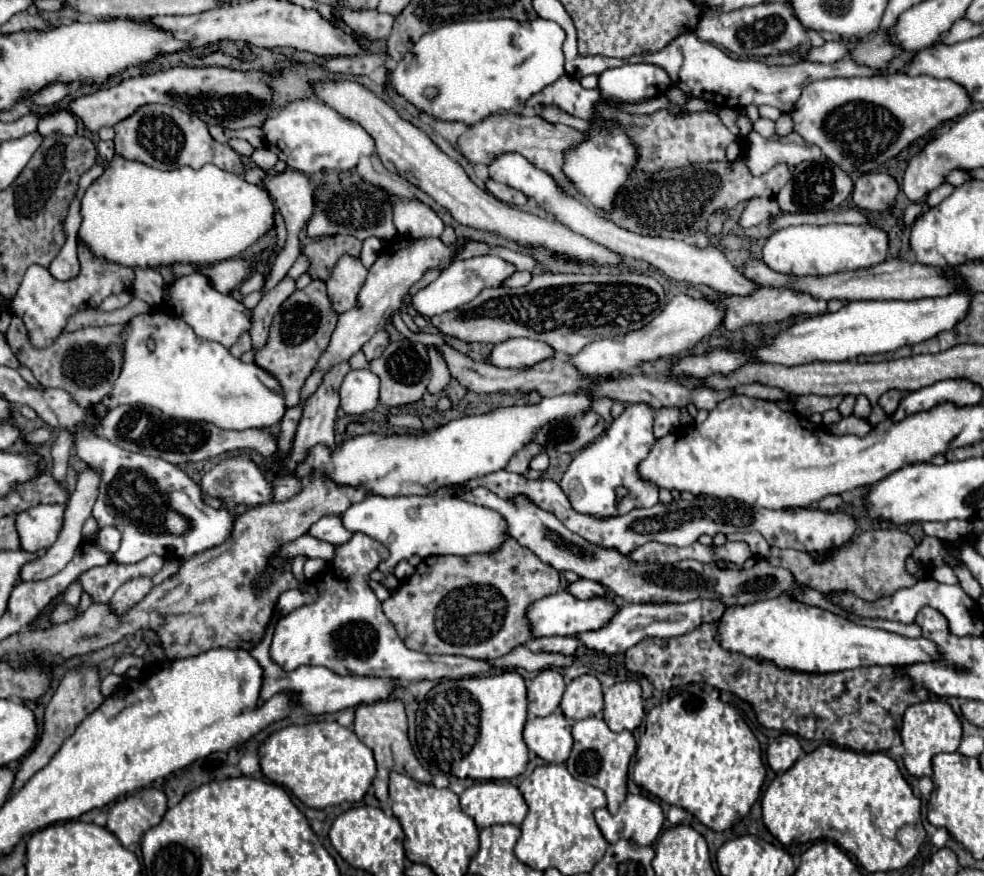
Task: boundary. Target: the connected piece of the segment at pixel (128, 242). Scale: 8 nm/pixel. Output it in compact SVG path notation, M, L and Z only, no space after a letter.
M116 156L104 168L104 174L88 186L80 202L80 216L82 224L78 230L78 244L84 244L96 258L104 258L134 270L172 266L178 262L214 264L220 260L236 258L272 228L274 206L266 190L248 184L240 176L214 164L206 164L200 170L158 170L136 160Z

